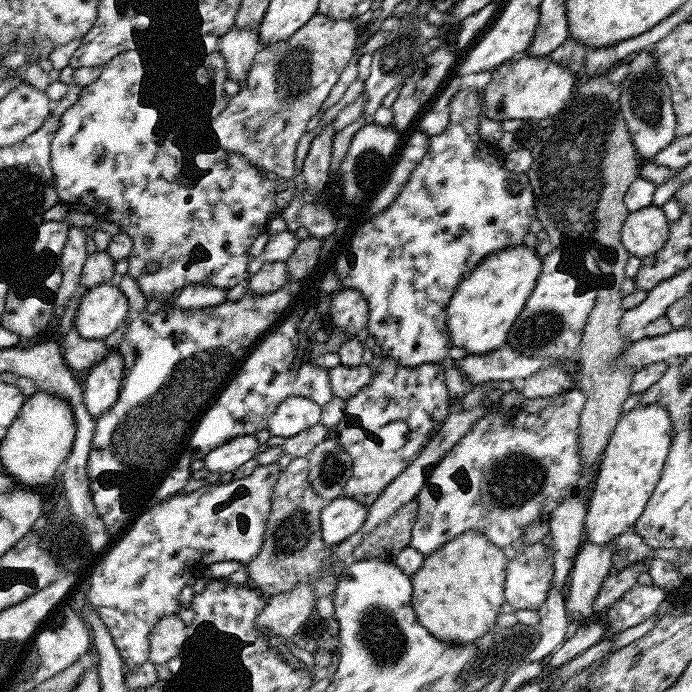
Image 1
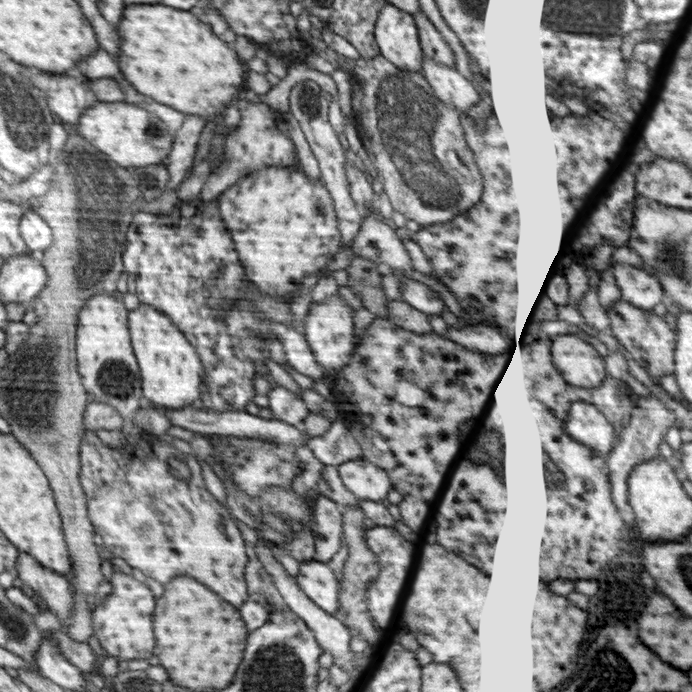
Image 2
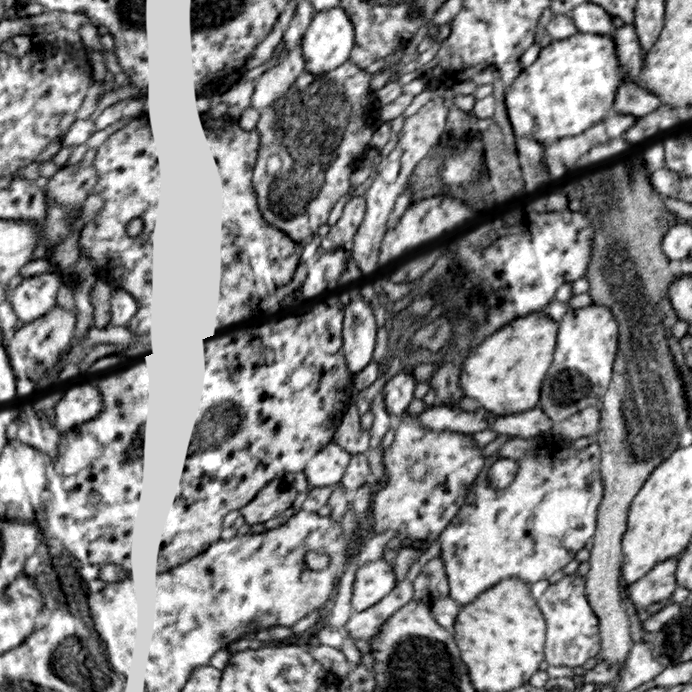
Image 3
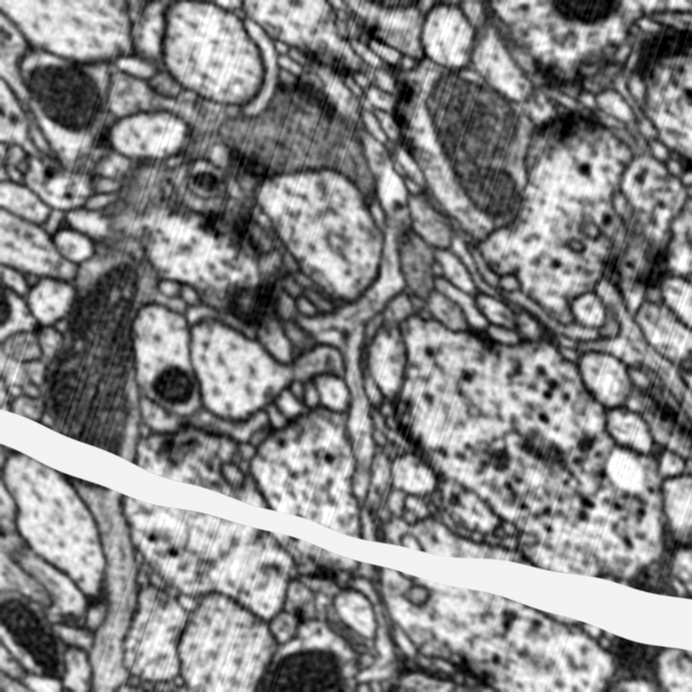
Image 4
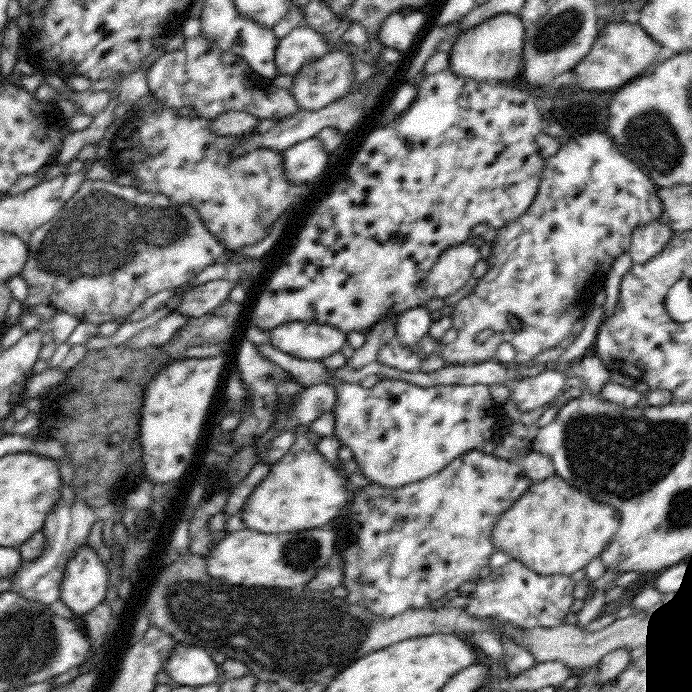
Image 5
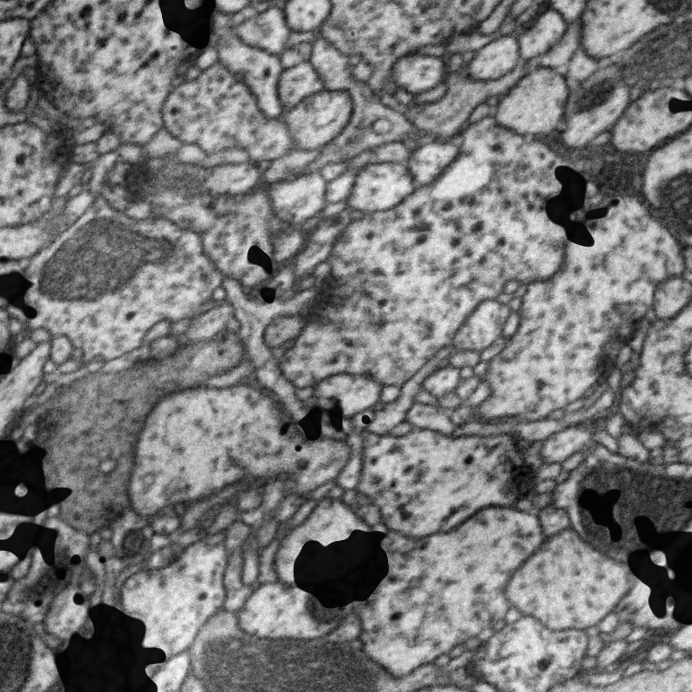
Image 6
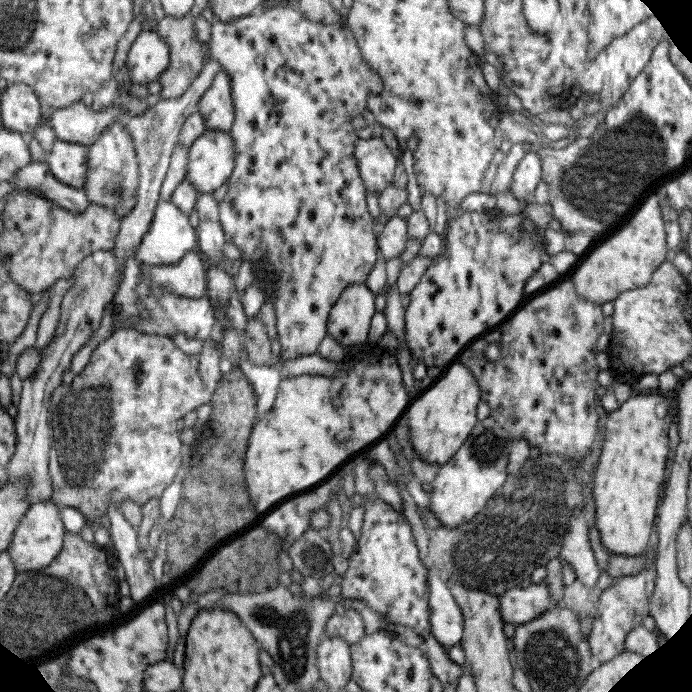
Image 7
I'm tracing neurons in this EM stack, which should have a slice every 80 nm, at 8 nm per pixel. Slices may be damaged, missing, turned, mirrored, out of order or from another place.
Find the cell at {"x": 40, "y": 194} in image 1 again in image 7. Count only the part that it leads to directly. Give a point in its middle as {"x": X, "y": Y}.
{"x": 8, "y": 151}

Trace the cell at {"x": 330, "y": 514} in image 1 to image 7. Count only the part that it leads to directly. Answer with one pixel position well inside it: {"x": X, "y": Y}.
{"x": 526, "y": 175}

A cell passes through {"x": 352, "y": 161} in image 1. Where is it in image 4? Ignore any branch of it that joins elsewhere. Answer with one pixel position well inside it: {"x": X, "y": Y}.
{"x": 324, "y": 220}

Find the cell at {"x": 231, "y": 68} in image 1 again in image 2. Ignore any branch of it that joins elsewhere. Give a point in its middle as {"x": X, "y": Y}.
{"x": 454, "y": 90}

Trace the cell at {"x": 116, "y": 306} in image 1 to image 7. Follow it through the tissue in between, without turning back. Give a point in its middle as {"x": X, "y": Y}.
{"x": 210, "y": 159}

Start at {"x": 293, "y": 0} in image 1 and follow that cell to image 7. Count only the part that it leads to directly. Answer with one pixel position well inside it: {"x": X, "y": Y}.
{"x": 38, "y": 538}

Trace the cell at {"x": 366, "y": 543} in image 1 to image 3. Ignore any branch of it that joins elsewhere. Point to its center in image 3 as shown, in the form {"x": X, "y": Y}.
{"x": 432, "y": 584}

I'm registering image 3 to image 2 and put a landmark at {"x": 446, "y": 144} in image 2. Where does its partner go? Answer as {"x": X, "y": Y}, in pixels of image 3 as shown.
{"x": 279, "y": 152}

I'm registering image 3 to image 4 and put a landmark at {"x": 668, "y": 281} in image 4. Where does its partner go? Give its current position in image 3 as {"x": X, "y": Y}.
{"x": 52, "y": 273}

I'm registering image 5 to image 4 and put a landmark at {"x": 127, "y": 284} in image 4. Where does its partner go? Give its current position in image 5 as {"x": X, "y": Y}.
{"x": 180, "y": 582}

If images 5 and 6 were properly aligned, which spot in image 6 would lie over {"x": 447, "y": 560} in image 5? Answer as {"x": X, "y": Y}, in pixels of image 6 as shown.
{"x": 463, "y": 612}

